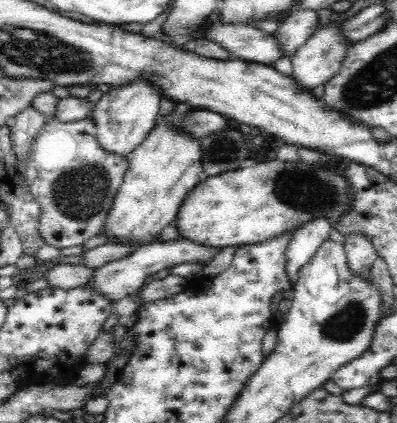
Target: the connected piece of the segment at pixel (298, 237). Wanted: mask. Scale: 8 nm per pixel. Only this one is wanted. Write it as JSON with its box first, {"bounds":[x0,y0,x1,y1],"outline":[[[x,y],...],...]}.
{"bounds":[285,218,332,287],"outline":[[[316,218],[314,222],[306,222],[294,232],[285,252],[285,269],[292,287],[297,284],[300,269],[311,261],[318,247],[328,240],[332,228],[326,218]]]}

